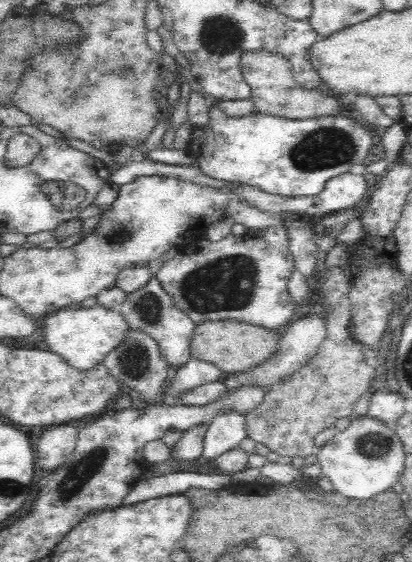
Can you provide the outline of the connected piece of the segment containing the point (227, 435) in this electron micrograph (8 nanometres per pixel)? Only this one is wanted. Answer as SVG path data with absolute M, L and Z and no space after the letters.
M234 411L221 413L207 424L208 429L202 449L205 459L217 459L227 451L237 449L246 438L244 416L241 413Z

